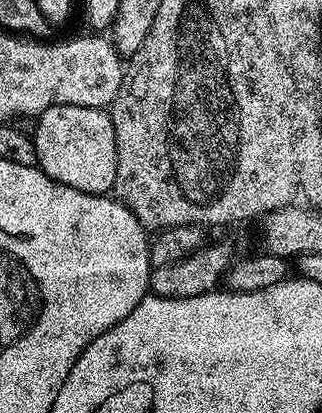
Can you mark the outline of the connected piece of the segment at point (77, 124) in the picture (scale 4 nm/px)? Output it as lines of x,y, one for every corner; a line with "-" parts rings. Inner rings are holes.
52,104
36,119
37,129
32,136
36,167
55,182
63,182
63,186
71,186
71,190
83,190
83,194
103,196
114,191
117,173
115,126
106,109

